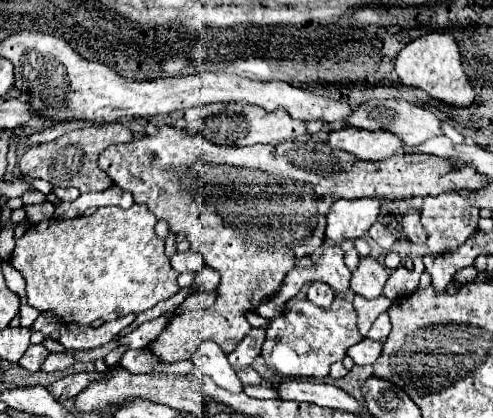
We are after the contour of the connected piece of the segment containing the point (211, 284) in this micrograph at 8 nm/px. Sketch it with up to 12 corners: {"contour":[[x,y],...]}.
{"contour":[[210,265],[200,269],[194,287],[216,291],[220,273]]}

